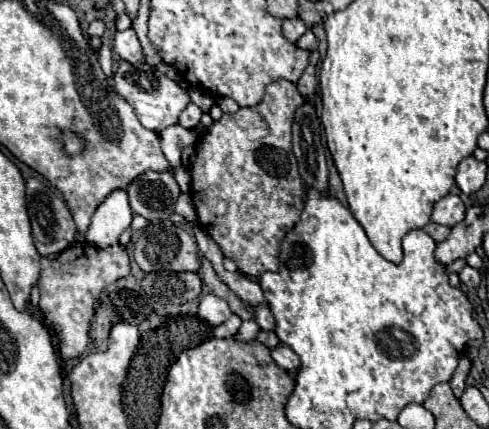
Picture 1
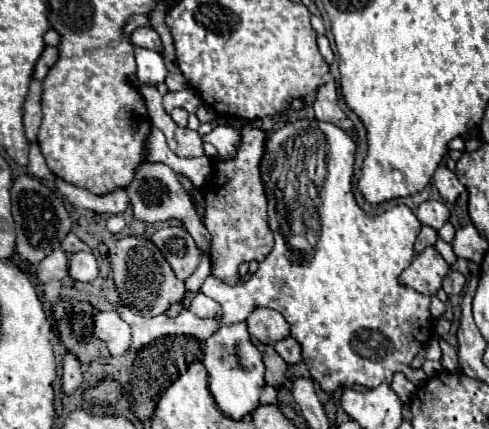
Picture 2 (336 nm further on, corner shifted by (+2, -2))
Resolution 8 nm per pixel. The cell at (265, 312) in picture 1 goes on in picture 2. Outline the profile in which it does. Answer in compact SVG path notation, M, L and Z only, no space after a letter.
M292 336L278 340L278 342L274 344L274 350L276 350L288 364L296 364L296 362L300 362L300 358L302 358L302 354L300 354L300 344L298 344Z

